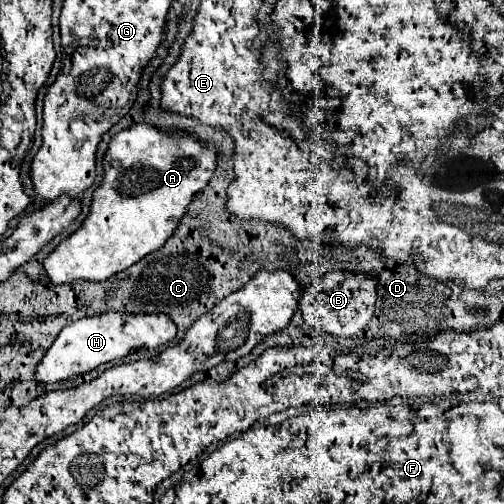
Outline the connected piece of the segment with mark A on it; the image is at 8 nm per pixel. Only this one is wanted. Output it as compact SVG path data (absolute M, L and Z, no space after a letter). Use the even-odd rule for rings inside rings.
M137 123L131 125L129 129L119 131L111 139L109 149L103 157L103 169L105 169L103 181L93 193L91 211L87 219L75 233L63 239L43 259L43 269L49 277L49 283L63 285L63 283L73 283L77 279L105 281L111 275L137 263L145 255L157 251L179 225L179 219L187 211L191 197L197 191L201 191L213 177L215 153L217 153L215 147L203 147L187 135L169 135L145 123Z

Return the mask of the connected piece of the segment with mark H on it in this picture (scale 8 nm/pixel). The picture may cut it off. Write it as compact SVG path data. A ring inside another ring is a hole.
M103 313L99 317L85 317L67 325L57 341L47 349L35 371L37 383L65 381L73 375L87 373L101 363L121 359L131 351L155 349L169 343L175 337L175 323L167 315L127 315L127 313Z

